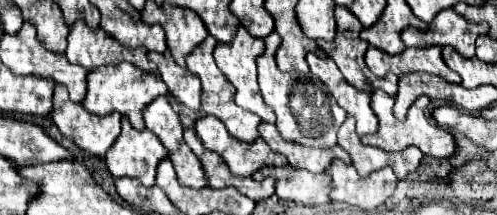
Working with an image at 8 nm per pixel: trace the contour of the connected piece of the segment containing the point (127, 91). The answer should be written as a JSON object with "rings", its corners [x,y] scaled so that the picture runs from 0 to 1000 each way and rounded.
{"rings":[[[235,298],[235,307],[207,307],[207,316],[179,335],[179,353],[175,353],[175,447],[163,484],[179,521],[199,530],[199,540],[211,540],[219,521],[256,530],[260,567],[276,605],[288,605],[292,577],[288,577],[284,512],[288,512],[288,493],[296,493],[308,456],[316,456],[324,437],[336,437],[336,400],[332,400],[332,381],[324,381],[324,353],[316,335],[292,344],[292,363],[288,363],[288,335],[276,326],[272,307]]]}

